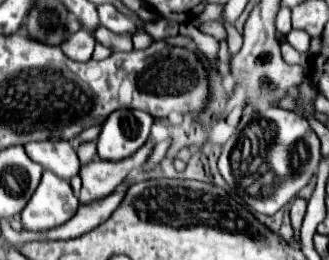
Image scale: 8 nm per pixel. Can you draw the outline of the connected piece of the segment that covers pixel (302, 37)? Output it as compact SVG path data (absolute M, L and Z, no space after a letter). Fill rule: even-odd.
M290 30L286 34L286 42L296 48L298 52L308 52L310 48L310 36L306 32L300 32L300 30Z

